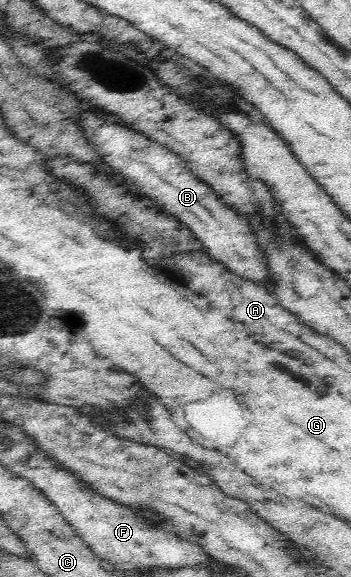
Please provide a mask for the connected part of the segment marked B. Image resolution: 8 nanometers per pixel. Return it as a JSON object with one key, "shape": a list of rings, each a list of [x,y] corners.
{"shape":[[[92,112],[81,114],[79,127],[90,145],[97,148],[101,160],[177,218],[183,227],[193,233],[212,260],[224,265],[225,269],[243,280],[263,284],[273,292],[269,287],[269,259],[265,249],[257,243],[257,235],[253,233],[251,223],[223,203],[204,180],[187,168],[177,153],[169,151],[141,132],[107,124],[105,119],[97,118]]]}

